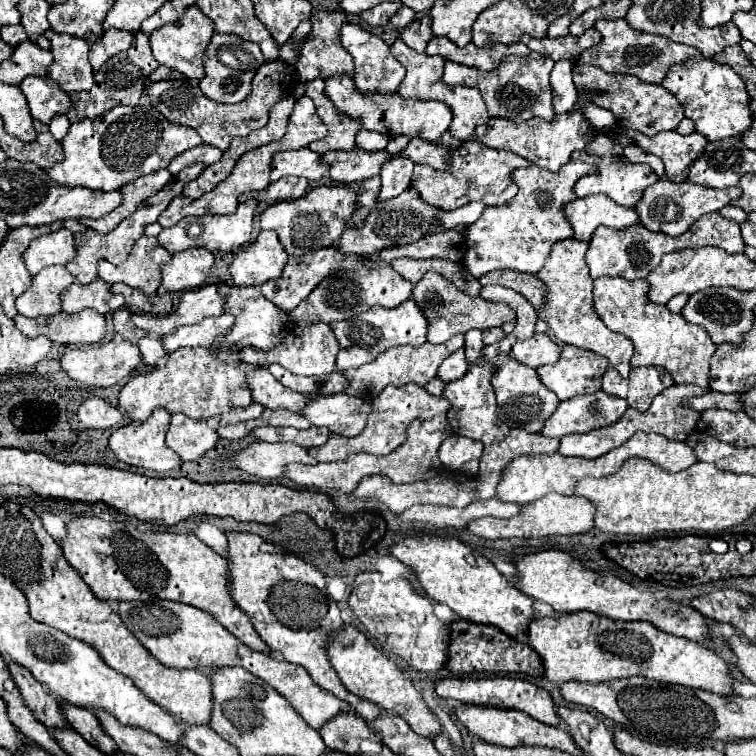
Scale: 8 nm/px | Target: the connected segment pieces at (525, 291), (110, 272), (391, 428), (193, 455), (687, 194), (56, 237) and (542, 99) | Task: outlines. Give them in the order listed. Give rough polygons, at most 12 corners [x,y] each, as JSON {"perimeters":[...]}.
{"perimeters":[[[497,269],[481,285],[515,289],[541,311],[547,287],[533,273]],[[141,237],[123,265],[99,261],[99,277],[155,295],[169,259],[155,237]],[[389,385],[371,401],[365,429],[309,447],[317,461],[387,455],[413,419],[451,405],[423,387]],[[171,415],[167,447],[183,461],[215,447],[219,417]],[[659,179],[643,191],[639,221],[675,237],[729,205],[739,187],[715,191]],[[67,229],[31,241],[23,261],[31,275],[71,263],[77,251]],[[509,55],[491,73],[445,61],[491,117],[553,119],[553,61]]]}

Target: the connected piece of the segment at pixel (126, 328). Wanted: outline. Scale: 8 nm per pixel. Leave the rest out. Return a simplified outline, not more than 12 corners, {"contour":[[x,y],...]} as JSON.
{"contour":[[129,309],[111,315],[117,335],[135,345],[145,337],[143,329],[131,323]]}

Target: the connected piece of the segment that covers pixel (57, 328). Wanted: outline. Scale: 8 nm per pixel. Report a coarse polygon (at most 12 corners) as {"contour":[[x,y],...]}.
{"contour":[[97,311],[57,313],[47,319],[15,315],[27,337],[63,345],[93,345],[105,337]]}

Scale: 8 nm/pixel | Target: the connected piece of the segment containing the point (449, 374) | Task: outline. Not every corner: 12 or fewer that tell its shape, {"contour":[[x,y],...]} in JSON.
{"contour":[[463,349],[441,363],[437,377],[443,383],[461,379],[467,371]]}

